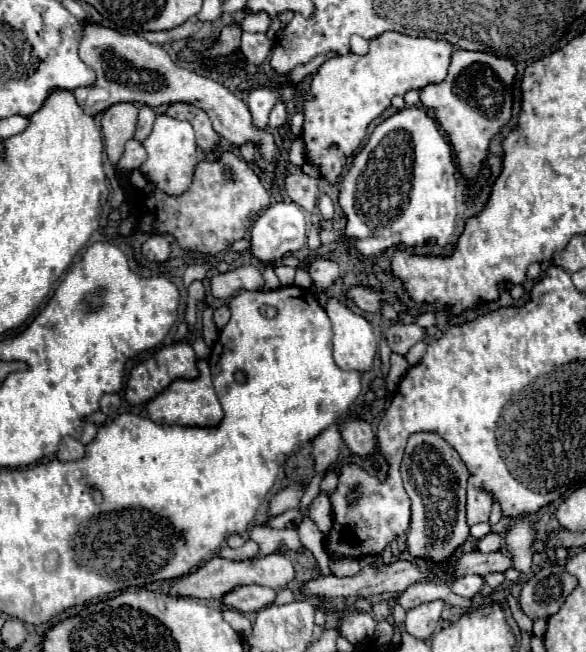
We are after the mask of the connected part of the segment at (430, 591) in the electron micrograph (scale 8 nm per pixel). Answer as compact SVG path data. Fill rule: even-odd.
M422 581L422 583L410 585L398 597L398 603L404 609L414 609L416 605L422 605L422 603L428 603L428 601L434 601L434 599L444 599L448 605L456 605L456 607L464 607L464 609L470 609L472 607L472 601L470 599L460 597L460 595L454 595L450 591L450 587L436 585L436 583L430 583L430 581Z

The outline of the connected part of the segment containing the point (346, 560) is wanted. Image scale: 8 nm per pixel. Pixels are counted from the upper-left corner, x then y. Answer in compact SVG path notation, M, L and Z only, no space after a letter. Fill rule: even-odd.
M330 557L330 571L336 577L352 577L360 571L360 565L352 557Z

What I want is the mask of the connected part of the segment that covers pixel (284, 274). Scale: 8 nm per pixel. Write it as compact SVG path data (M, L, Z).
M276 265L274 267L278 279L282 285L294 285L294 267L286 267L286 265Z

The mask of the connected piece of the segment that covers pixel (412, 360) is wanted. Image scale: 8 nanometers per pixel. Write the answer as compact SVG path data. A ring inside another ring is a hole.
M419 341L409 350L405 357L410 366L416 365L422 359L426 347L427 346L423 341Z

